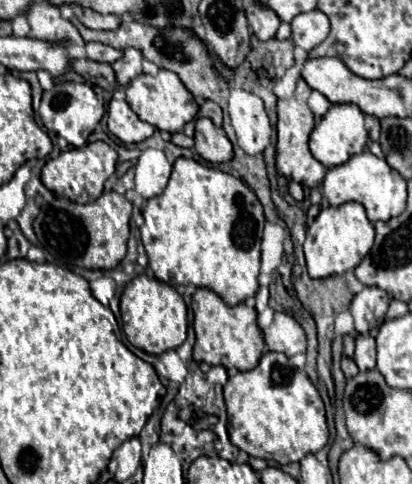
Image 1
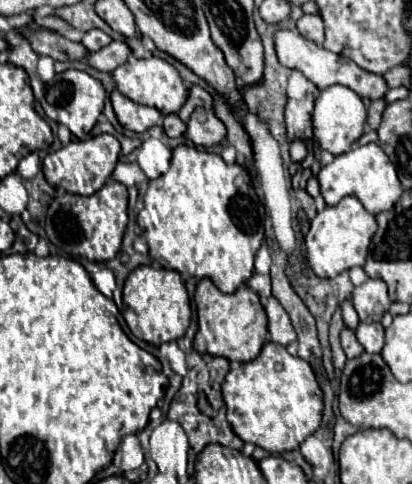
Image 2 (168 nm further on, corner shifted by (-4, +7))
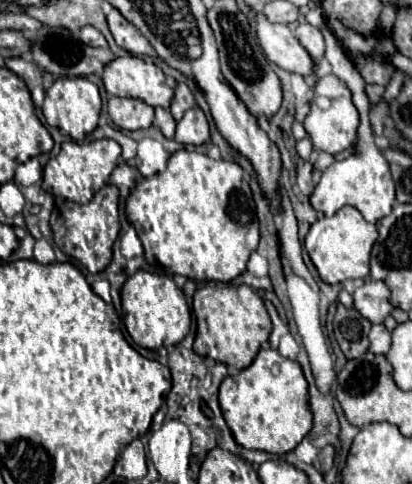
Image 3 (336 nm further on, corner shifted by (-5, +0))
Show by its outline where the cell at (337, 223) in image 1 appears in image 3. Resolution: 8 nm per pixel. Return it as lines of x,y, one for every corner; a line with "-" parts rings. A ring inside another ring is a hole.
343,207
333,217
321,217
317,223
313,223
305,237
305,249
325,283
343,283
345,279
369,277
369,257
375,239
375,225
367,223
355,207

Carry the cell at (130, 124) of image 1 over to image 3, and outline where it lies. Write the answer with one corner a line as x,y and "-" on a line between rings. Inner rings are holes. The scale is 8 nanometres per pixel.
111,97
109,99
109,117
121,129
139,131
139,129
147,129
153,125
155,113
153,113
153,107
145,105
139,99

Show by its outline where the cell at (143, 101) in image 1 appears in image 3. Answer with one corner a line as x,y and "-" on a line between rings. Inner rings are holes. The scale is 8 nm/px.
133,55
117,57
103,69
101,79
109,95
141,99
151,107
171,107
173,87
155,63
147,63

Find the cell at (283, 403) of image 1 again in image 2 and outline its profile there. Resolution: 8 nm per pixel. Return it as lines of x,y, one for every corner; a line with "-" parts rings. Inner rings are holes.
266,342
258,358
230,368
222,382
222,396
236,436
274,454
296,450
306,436
318,430
322,420
322,390
310,364
290,356
282,344
274,342

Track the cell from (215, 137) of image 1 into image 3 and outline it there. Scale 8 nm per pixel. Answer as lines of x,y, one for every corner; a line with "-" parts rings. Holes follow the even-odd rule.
193,107
193,109
185,111
183,119
177,123
175,141
183,143
183,145
195,145
195,147
211,141
209,121
199,107

